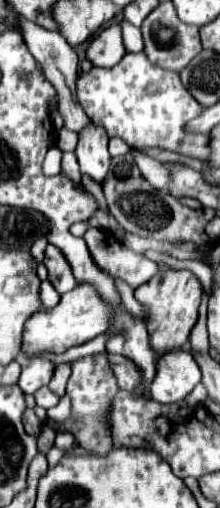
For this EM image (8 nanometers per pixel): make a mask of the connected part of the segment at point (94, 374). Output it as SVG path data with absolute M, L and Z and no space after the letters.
M107 352L97 356L85 356L81 360L73 362L73 372L67 382L67 396L73 404L73 422L69 422L67 430L75 436L75 440L81 444L81 448L95 452L97 456L107 456L111 452L111 438L109 438L109 424L107 424L107 412L111 406L111 400L117 392L117 380L113 376L113 370L107 360Z

